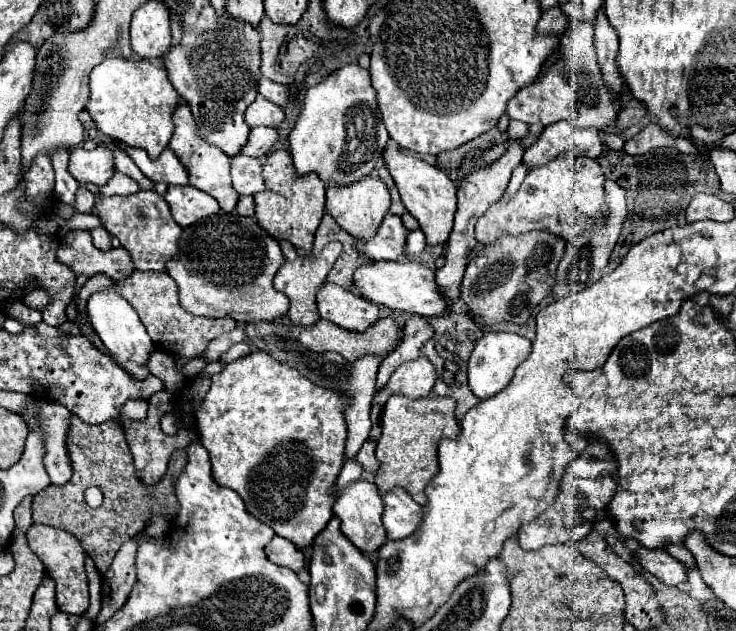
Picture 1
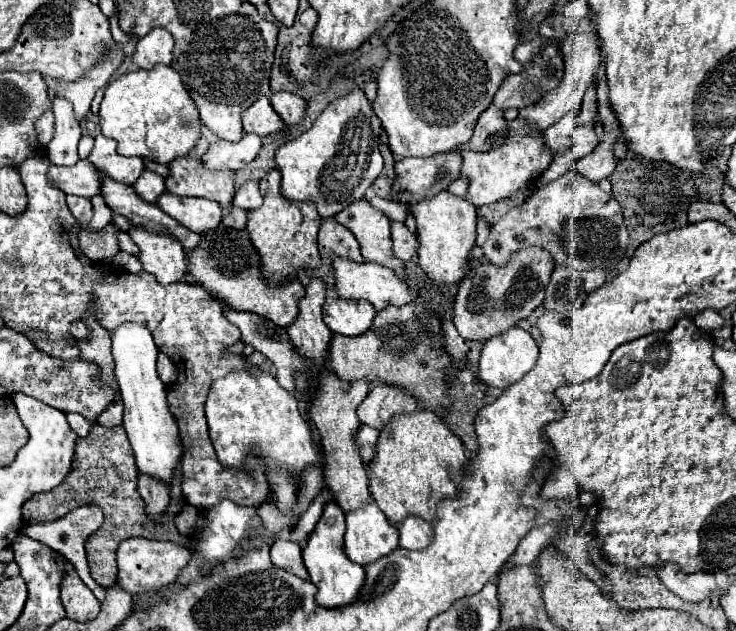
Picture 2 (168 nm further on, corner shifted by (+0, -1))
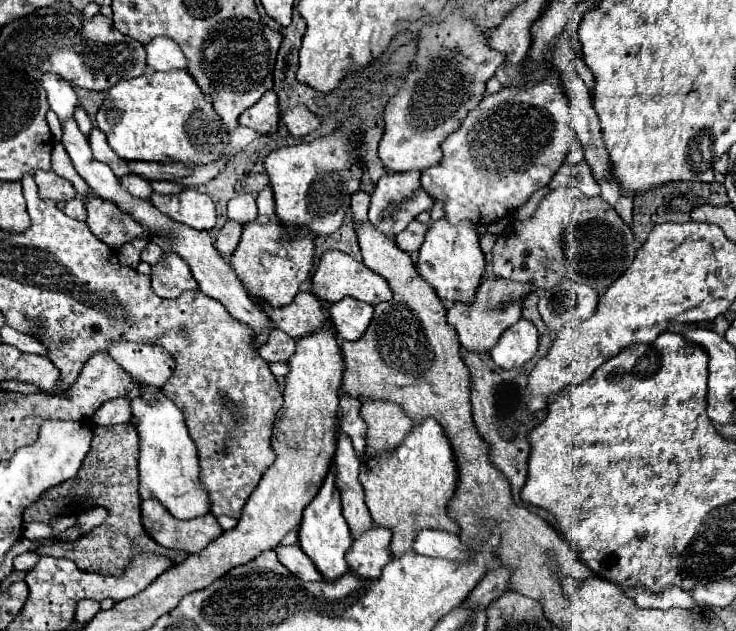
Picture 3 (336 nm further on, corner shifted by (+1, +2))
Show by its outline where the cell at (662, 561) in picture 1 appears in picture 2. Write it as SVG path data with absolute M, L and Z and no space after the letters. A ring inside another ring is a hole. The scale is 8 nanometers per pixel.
M666 564L666 568L658 572L658 578L668 590L688 602L700 602L718 590L712 574L696 572L694 576L686 576L684 572L678 572L676 564Z

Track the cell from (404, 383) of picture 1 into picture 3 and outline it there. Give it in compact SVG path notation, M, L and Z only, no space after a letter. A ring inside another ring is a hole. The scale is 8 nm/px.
M361 399L361 417L367 423L367 453L393 451L413 429L413 421L397 403Z

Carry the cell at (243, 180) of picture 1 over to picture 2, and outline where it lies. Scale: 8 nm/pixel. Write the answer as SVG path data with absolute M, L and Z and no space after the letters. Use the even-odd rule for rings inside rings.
M250 180L246 182L234 196L234 202L232 202L236 208L242 208L242 210L254 210L262 204L262 196L260 196L260 190L258 190L258 182L256 180Z

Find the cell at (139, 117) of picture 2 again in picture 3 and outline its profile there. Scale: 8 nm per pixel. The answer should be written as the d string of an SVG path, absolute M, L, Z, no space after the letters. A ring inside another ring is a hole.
M185 69L165 71L165 73L143 73L137 79L119 81L107 91L107 99L103 101L97 117L97 127L107 135L111 149L127 161L183 161L189 165L211 163L229 149L229 133L221 127L219 115L213 111L211 103L205 101L205 95L193 81L193 77Z

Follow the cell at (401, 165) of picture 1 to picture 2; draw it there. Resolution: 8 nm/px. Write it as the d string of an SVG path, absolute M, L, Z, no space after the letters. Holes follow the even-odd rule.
M440 192L434 200L424 200L422 204L414 204L412 214L418 224L418 264L424 274L438 286L454 286L468 274L470 254L476 246L476 208L464 198L456 198L450 192Z

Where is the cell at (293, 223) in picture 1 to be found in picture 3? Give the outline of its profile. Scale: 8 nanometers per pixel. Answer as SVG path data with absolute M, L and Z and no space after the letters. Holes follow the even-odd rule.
M267 185L257 195L259 215L257 221L251 221L243 227L241 241L231 255L231 267L235 269L237 277L241 279L243 287L249 291L253 299L267 301L269 305L289 305L299 291L299 285L311 275L313 269L313 255L315 255L315 237L297 227L289 229L283 225L275 213L275 199L273 189Z

